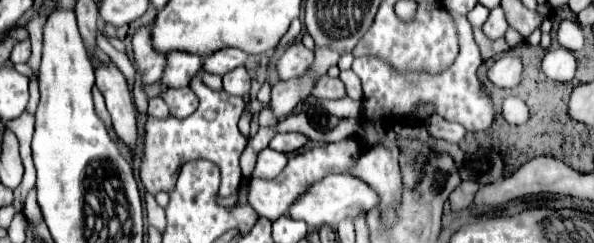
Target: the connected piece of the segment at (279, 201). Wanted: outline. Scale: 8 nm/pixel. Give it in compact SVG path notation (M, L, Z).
M345 139L345 141L339 141L339 143L319 143L319 145L315 145L313 149L291 157L289 163L285 165L283 173L279 173L279 177L271 179L271 181L263 181L263 179L251 177L251 179L249 179L249 185L247 185L249 205L257 211L257 215L275 221L275 219L279 219L281 215L287 213L289 205L291 205L311 183L323 179L323 177L329 175L329 173L343 173L343 171L351 169L351 167L357 163L359 155L361 155L361 149L357 147L357 143L355 143L353 139Z

